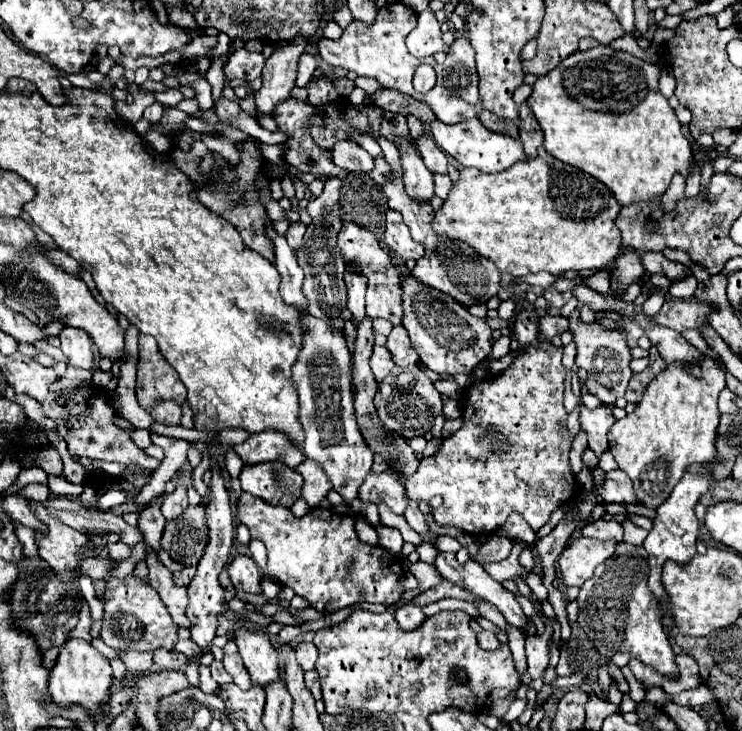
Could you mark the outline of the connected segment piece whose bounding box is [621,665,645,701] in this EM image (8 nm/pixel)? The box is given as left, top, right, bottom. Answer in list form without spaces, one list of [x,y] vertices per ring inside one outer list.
[[[625,665],[625,667],[621,667],[621,671],[623,671],[623,675],[625,675],[627,683],[629,683],[629,689],[631,689],[631,699],[633,699],[633,701],[643,701],[643,691],[645,691],[645,685],[633,677],[633,673],[631,673],[631,669],[629,669],[627,665]]]

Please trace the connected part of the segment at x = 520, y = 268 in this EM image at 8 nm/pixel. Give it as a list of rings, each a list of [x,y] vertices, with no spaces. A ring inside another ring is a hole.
[[[547,153],[531,161],[519,161],[501,173],[481,173],[477,169],[461,169],[457,183],[453,183],[443,207],[435,211],[433,233],[447,235],[471,245],[477,253],[491,259],[501,273],[513,277],[525,277],[529,273],[549,271],[553,275],[561,271],[583,271],[593,267],[605,267],[615,261],[621,251],[621,231],[615,227],[617,211],[621,205],[613,193],[591,175],[579,169],[559,169],[559,163],[547,165]]]

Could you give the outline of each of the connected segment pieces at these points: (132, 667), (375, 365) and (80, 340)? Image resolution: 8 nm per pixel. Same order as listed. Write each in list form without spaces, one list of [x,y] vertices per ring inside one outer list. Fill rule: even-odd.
[[[117,649],[117,655],[125,663],[131,677],[139,677],[139,675],[149,673],[149,669],[153,665],[153,653],[151,651],[137,653],[133,649]]]
[[[375,345],[373,347],[373,357],[371,357],[371,371],[375,375],[375,381],[381,383],[389,371],[393,369],[393,359],[391,359],[391,353],[387,347],[381,347],[381,345]]]
[[[63,327],[59,333],[61,351],[69,357],[71,365],[91,369],[93,367],[93,341],[85,331],[75,327]]]

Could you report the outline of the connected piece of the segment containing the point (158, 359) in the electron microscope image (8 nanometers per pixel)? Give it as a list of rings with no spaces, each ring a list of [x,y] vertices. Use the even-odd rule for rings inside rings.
[[[139,335],[139,371],[137,401],[143,409],[151,409],[159,399],[185,403],[187,389],[179,381],[175,369],[161,357],[157,341],[151,335]]]

